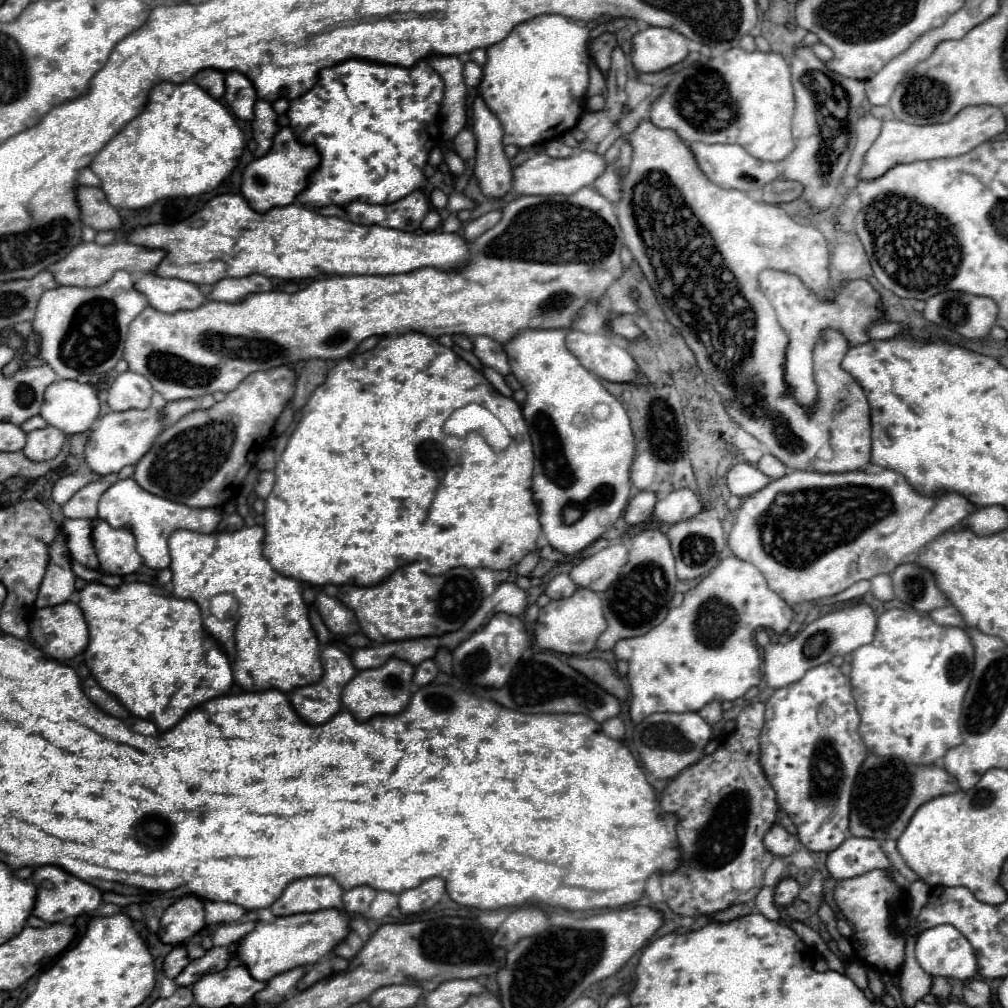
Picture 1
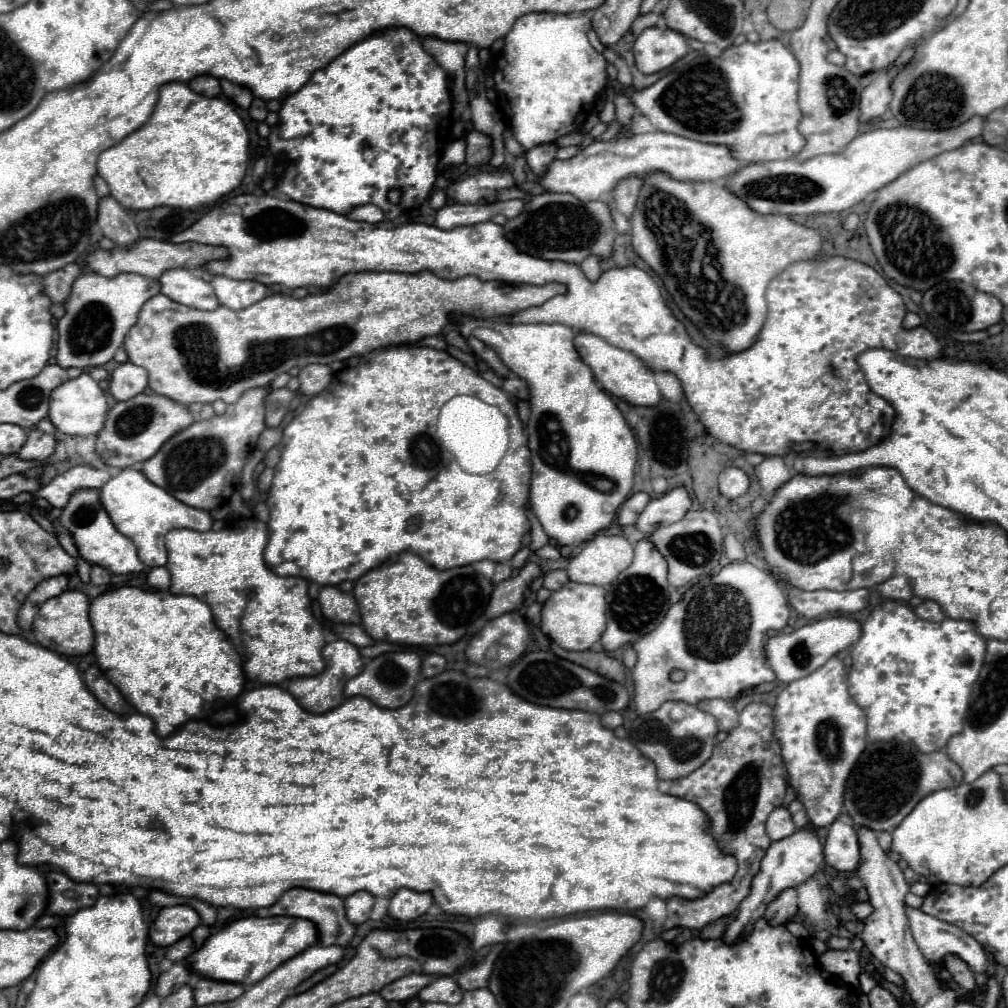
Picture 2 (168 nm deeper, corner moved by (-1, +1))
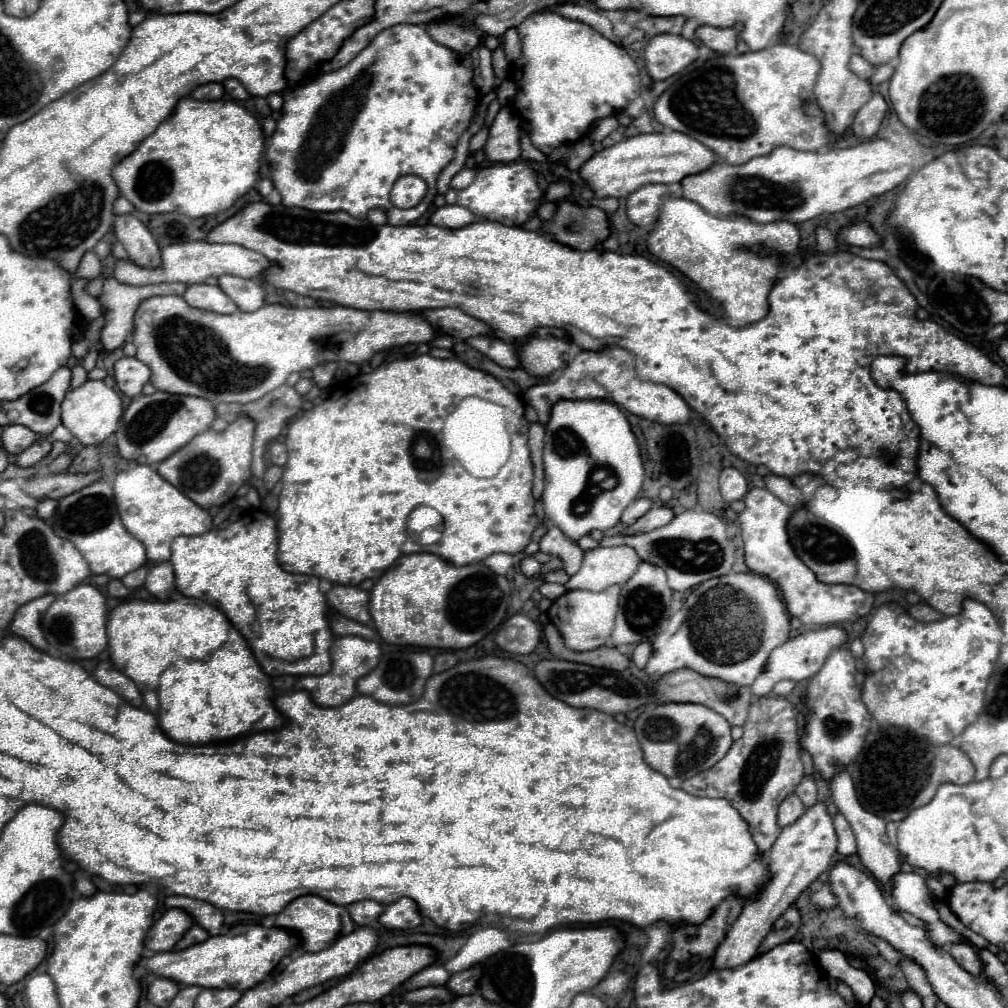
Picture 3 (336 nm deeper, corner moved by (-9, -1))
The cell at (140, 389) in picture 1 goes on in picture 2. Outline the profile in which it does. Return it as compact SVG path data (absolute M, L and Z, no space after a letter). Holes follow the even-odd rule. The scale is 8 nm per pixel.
M132 362L118 364L110 376L110 394L116 400L134 398L134 396L142 394L146 386L148 386L146 370Z

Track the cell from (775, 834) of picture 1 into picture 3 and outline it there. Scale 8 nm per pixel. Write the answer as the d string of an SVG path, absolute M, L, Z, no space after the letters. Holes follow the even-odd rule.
M796 794L788 796L788 798L780 804L780 810L778 810L778 826L780 826L780 828L786 828L786 826L794 824L794 822L802 816L802 812L806 812L806 808L804 808L802 802L798 800L798 796L796 796Z

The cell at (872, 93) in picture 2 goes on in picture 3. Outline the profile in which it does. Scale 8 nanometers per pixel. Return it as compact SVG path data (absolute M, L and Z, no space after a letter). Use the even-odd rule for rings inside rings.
M876 92L876 94L858 110L858 114L856 114L856 118L854 118L854 124L852 124L854 134L860 136L860 138L872 138L872 136L878 132L884 116L886 116L886 112L888 112L888 104L886 104L884 96Z

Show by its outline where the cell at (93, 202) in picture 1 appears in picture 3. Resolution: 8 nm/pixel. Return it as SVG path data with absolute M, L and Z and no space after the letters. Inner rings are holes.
M134 214L116 216L114 234L132 262L138 266L160 266L160 248L148 228Z

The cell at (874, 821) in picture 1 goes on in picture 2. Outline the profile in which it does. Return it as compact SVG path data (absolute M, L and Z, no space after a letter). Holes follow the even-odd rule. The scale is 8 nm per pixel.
M868 742L868 748L860 754L846 780L844 808L858 826L870 826L870 830L876 832L892 832L924 796L958 786L962 776L960 766L944 752L924 754L912 744L896 746L896 742Z

